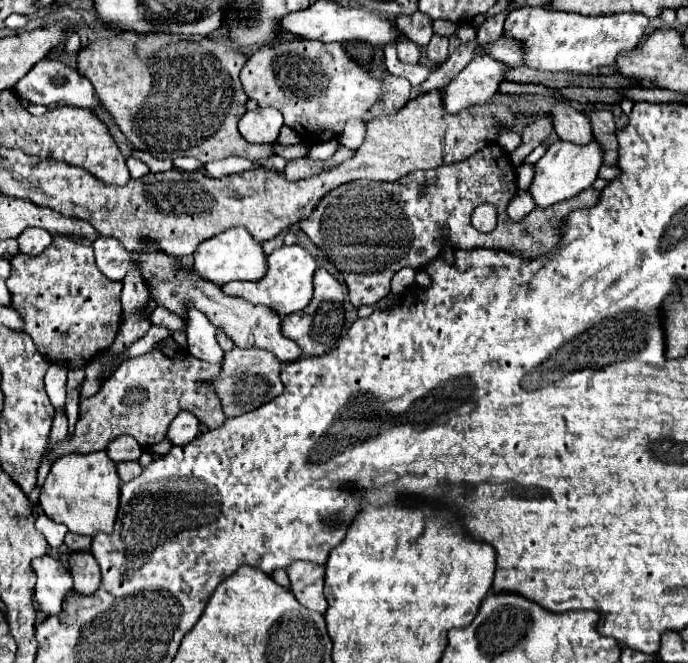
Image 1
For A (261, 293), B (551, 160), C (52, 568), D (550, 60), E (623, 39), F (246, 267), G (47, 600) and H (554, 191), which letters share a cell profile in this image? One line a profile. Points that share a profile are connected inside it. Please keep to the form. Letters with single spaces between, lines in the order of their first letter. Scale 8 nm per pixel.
A
B H
C G
D E
F

